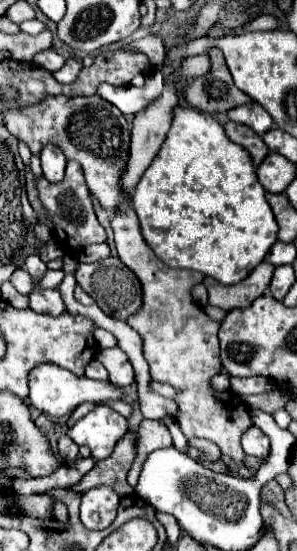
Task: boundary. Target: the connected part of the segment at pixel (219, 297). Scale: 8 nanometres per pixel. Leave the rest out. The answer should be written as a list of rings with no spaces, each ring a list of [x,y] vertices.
[[[268,262],[258,264],[248,278],[244,278],[238,284],[224,286],[218,284],[214,278],[204,278],[204,286],[208,288],[208,302],[212,306],[218,306],[222,310],[234,310],[234,308],[248,308],[252,300],[262,296],[272,280],[274,266]]]

